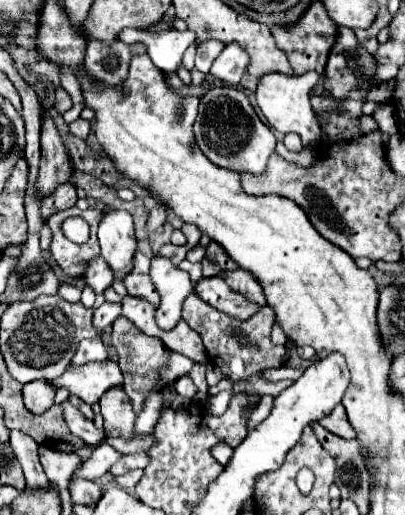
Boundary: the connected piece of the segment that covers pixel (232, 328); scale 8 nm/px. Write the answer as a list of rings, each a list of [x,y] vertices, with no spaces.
[[[191,293],[183,303],[183,319],[203,337],[209,361],[215,363],[223,371],[223,375],[233,383],[243,381],[265,367],[281,367],[281,357],[285,353],[285,347],[277,347],[271,343],[271,327],[275,323],[275,313],[269,305],[261,307],[253,317],[237,321],[213,309],[205,301],[201,301],[195,293]]]

